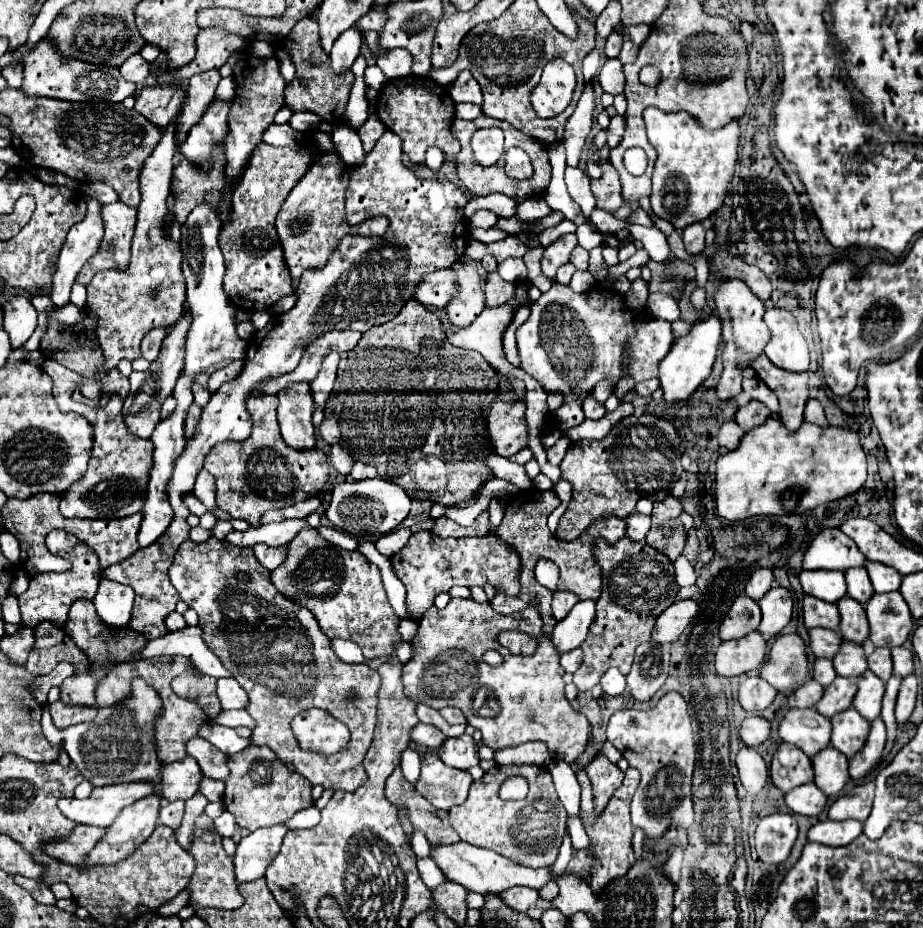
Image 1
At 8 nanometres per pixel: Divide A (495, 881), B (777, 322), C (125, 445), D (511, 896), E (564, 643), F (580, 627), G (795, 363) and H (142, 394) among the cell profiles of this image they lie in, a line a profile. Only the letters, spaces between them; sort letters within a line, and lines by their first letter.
A
B G
C
D
E F
H

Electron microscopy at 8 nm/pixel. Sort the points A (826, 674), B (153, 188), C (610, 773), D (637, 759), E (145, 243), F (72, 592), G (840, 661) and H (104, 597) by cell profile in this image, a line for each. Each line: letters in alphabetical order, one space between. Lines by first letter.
A
B E
C
D
F
G
H

